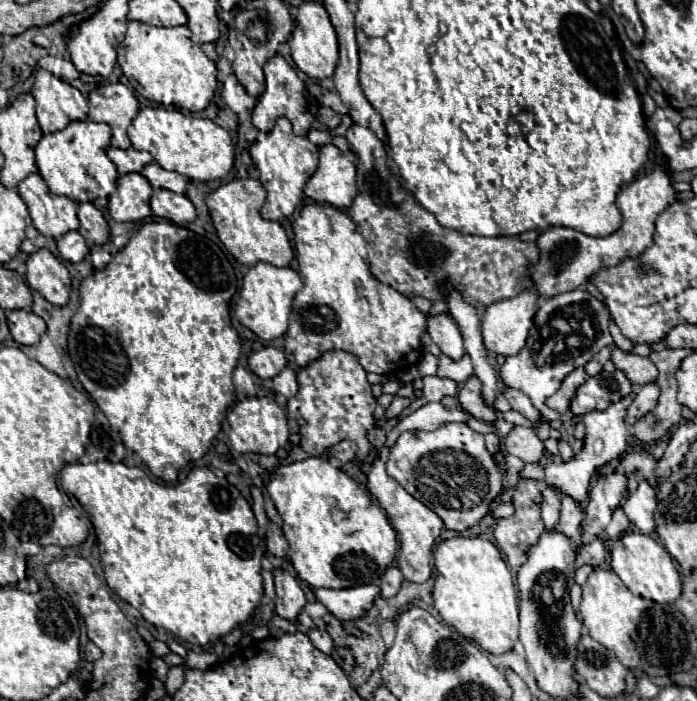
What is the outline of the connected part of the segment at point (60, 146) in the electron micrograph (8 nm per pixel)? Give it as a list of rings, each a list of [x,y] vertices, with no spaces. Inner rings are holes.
[[[70,121],[62,131],[48,133],[36,145],[36,165],[40,175],[52,193],[70,197],[72,201],[90,201],[106,199],[116,189],[118,171],[116,165],[108,159],[106,149],[110,145],[110,125],[86,121]]]

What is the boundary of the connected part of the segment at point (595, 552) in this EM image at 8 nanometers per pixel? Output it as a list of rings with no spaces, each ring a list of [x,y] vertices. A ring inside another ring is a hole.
[[[600,539],[592,541],[592,543],[586,543],[582,545],[578,551],[576,551],[576,567],[582,567],[582,565],[600,565],[606,557],[606,551],[604,551],[604,543]]]

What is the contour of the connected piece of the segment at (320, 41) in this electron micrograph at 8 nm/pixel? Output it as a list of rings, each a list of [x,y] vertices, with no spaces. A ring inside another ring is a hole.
[[[306,1],[296,9],[294,31],[292,31],[292,37],[288,39],[288,45],[290,45],[290,53],[296,67],[304,71],[308,77],[324,79],[334,73],[338,65],[338,39],[324,5],[316,1]]]

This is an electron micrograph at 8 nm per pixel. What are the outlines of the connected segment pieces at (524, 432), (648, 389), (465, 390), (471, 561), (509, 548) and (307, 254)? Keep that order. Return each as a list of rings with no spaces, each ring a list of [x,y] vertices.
[[[516,425],[502,439],[502,447],[506,453],[520,457],[524,463],[536,463],[536,431],[532,427]]]
[[[646,383],[638,389],[636,393],[636,399],[632,401],[632,405],[628,407],[628,417],[626,417],[626,423],[632,425],[638,417],[646,415],[648,411],[652,411],[656,407],[656,401],[658,401],[658,385],[656,383]]]
[[[470,377],[462,385],[462,389],[458,391],[458,401],[462,409],[476,419],[482,419],[486,423],[494,423],[498,419],[498,411],[482,401],[482,383],[478,381],[478,377]]]
[[[452,537],[436,545],[434,563],[438,573],[434,577],[432,597],[434,597],[434,607],[444,619],[444,623],[454,627],[464,637],[474,639],[484,651],[492,655],[510,651],[518,641],[518,597],[516,597],[512,573],[504,563],[496,545],[480,537]]]
[[[520,477],[518,485],[514,487],[514,497],[512,497],[512,505],[514,505],[514,515],[508,519],[498,519],[496,521],[496,529],[494,529],[494,539],[498,543],[498,547],[502,549],[510,569],[518,571],[524,563],[526,563],[526,555],[530,545],[534,545],[534,541],[538,541],[538,537],[544,533],[544,523],[540,517],[540,485],[536,479],[526,479]]]
[[[332,205],[302,207],[300,217],[294,221],[294,247],[304,287],[294,297],[290,327],[284,339],[286,349],[294,355],[300,367],[306,367],[310,361],[318,359],[330,349],[354,353],[366,371],[378,375],[394,375],[418,363],[422,355],[422,335],[426,331],[426,315],[422,315],[408,297],[400,295],[388,285],[382,285],[370,273],[366,241],[344,211]]]

